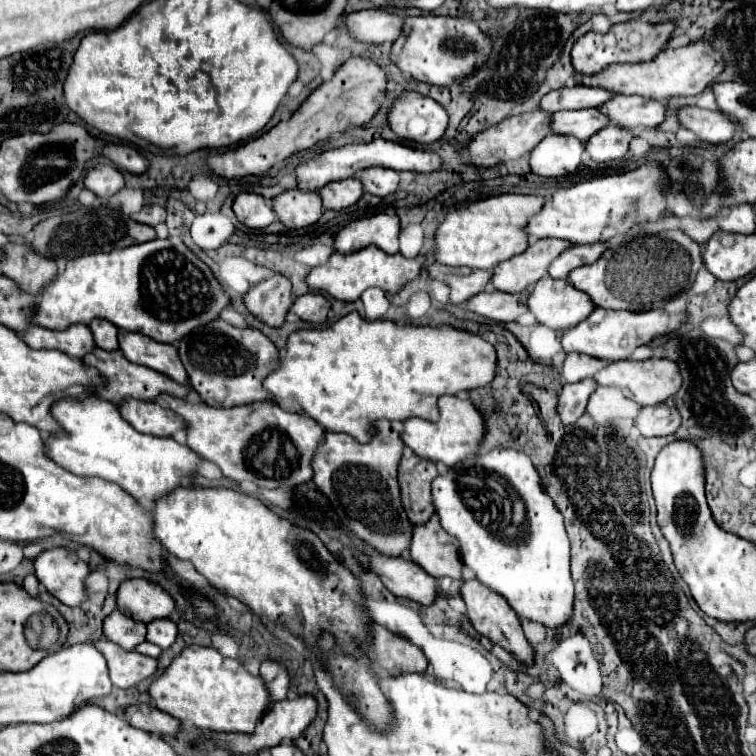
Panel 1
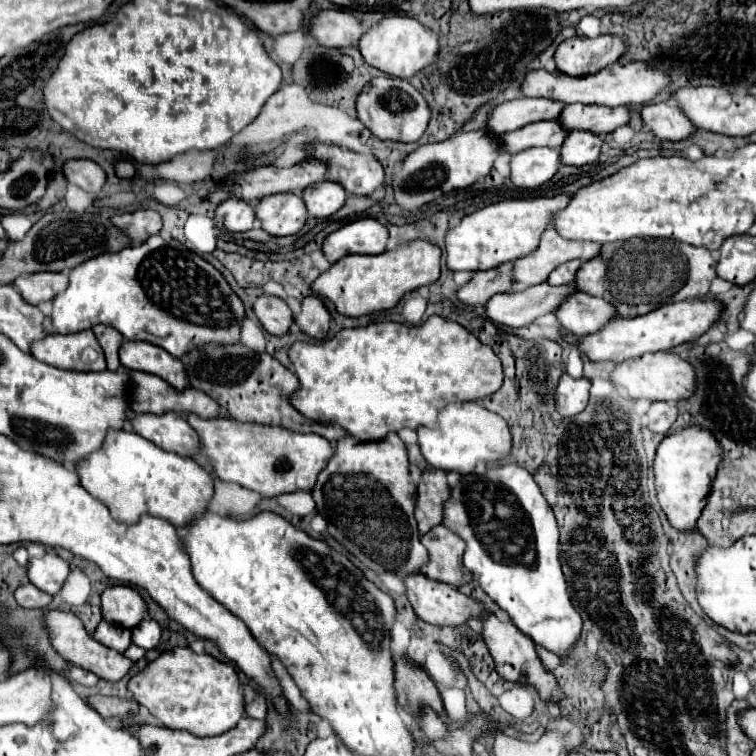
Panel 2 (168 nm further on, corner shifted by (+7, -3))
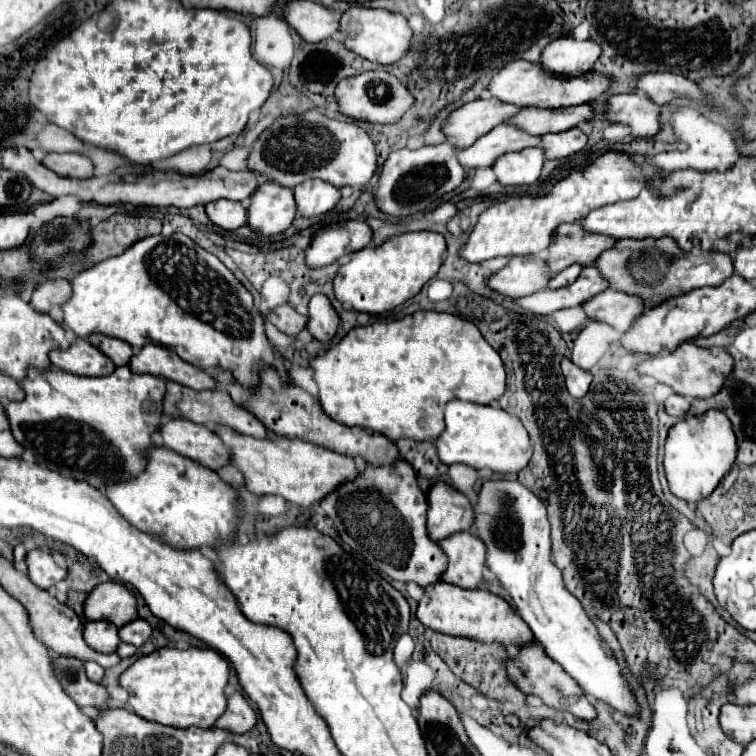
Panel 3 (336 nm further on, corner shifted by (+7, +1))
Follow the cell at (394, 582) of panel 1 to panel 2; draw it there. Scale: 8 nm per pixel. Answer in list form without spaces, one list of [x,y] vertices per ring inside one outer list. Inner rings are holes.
[[[421,573],[407,575],[403,579],[403,585],[405,585],[405,595],[407,595],[413,611],[417,613],[417,617],[423,619],[423,621],[427,621],[427,623],[433,623],[433,625],[449,625],[449,627],[455,627],[455,625],[467,623],[471,617],[479,619],[481,613],[485,611],[485,607],[481,603],[465,597],[455,587],[451,587],[447,583],[439,583],[439,581],[427,579]]]

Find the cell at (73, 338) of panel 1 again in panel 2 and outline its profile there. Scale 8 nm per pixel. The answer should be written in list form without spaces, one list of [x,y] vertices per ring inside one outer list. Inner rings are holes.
[[[91,329],[73,333],[73,335],[51,333],[43,339],[37,339],[33,341],[31,355],[43,363],[49,363],[61,369],[71,369],[71,371],[105,371],[107,369],[103,351]],[[87,347],[97,351],[95,361],[81,359],[81,351]]]

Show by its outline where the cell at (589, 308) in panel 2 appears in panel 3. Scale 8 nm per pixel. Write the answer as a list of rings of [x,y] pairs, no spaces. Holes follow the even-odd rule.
[[[607,289],[583,303],[583,309],[595,321],[609,323],[619,331],[629,331],[633,327],[633,321],[641,317],[641,313],[645,313],[649,307],[645,305],[645,301],[641,301],[641,297]]]

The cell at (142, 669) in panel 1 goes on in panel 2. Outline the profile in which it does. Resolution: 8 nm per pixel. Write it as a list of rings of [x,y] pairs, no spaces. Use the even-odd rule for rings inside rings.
[[[51,611],[47,617],[47,627],[49,627],[49,635],[51,635],[51,643],[55,647],[57,653],[61,653],[69,663],[81,665],[83,669],[89,669],[91,673],[97,673],[99,679],[105,681],[121,681],[129,669],[135,665],[133,661],[129,661],[125,655],[107,649],[105,645],[101,645],[99,641],[95,641],[83,627],[83,623],[73,615],[73,613],[65,613],[65,611]]]

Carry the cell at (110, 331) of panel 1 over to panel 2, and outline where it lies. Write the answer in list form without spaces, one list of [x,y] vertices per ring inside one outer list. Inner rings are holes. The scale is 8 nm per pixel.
[[[95,325],[93,327],[93,333],[105,353],[105,359],[107,359],[107,369],[109,371],[117,371],[119,369],[119,345],[123,343],[123,335],[119,331],[113,331],[111,327],[107,325]]]

